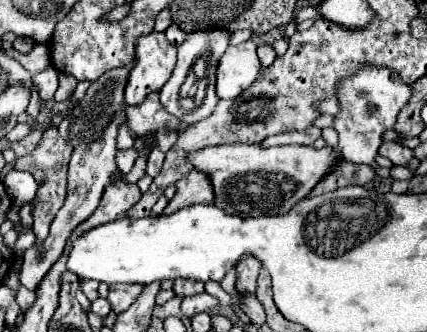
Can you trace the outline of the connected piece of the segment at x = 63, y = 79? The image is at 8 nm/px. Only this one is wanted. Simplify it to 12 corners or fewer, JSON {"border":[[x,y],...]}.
{"border":[[59,76],[55,100],[67,100],[77,80],[73,76]]}

